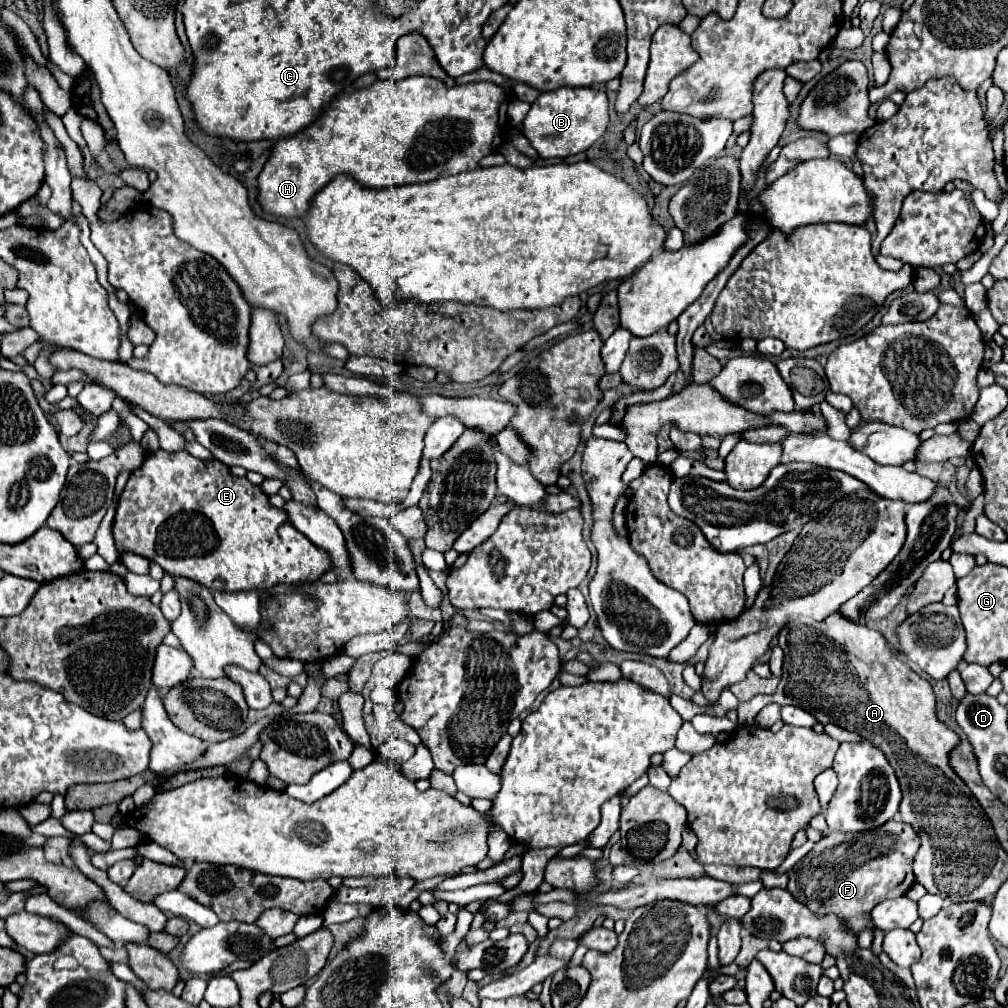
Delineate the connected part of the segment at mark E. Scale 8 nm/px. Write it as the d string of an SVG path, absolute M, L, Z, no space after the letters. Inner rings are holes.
M186 450L146 452L142 466L130 474L124 486L116 506L112 536L118 554L132 552L144 556L160 564L166 574L190 578L212 592L266 590L274 584L316 582L332 568L328 554L298 532L288 514L268 502L260 486L254 486L248 478L234 476L230 468L218 460L200 460Z

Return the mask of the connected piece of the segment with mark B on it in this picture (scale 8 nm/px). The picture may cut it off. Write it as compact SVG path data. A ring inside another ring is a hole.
M570 88L544 92L530 106L522 122L522 132L530 140L540 158L566 158L588 150L608 126L608 98L602 90L594 88Z

